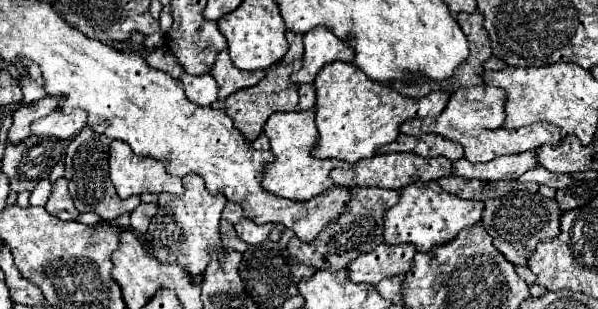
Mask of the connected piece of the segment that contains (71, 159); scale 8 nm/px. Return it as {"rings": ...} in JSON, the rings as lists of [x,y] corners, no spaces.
{"rings":[[[83,128],[69,144],[67,156],[65,156],[65,178],[69,180],[69,194],[75,202],[75,208],[79,212],[95,212],[101,216],[101,220],[115,220],[117,216],[125,212],[133,212],[141,200],[139,196],[131,196],[127,200],[121,200],[113,188],[113,182],[109,180],[109,140],[107,136],[99,136],[91,128]]]}

